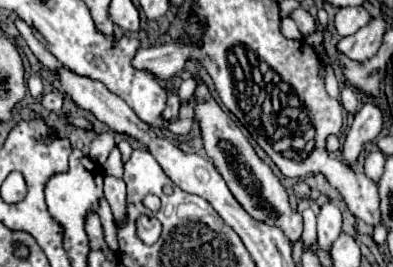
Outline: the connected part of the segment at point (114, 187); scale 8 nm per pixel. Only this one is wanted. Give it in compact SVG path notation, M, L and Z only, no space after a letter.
M106 175L104 177L104 197L112 207L114 221L118 225L124 225L126 223L126 183L122 179Z

